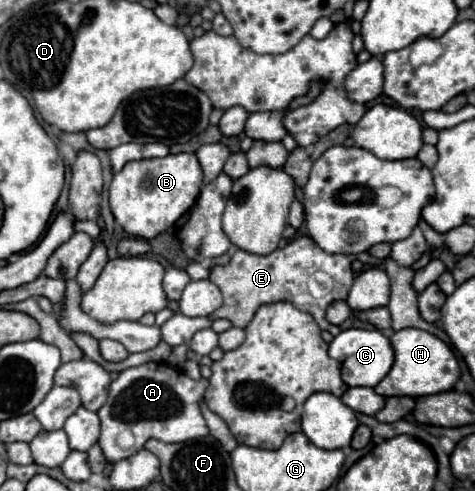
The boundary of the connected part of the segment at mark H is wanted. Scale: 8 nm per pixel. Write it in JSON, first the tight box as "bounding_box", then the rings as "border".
{"bounding_box":[375,329,459,399],"border":[[[401,329],[391,335],[391,345],[395,351],[395,363],[391,371],[375,387],[377,395],[383,397],[405,395],[417,399],[417,397],[451,391],[455,387],[459,379],[459,363],[453,351],[439,337],[421,329]]]}

